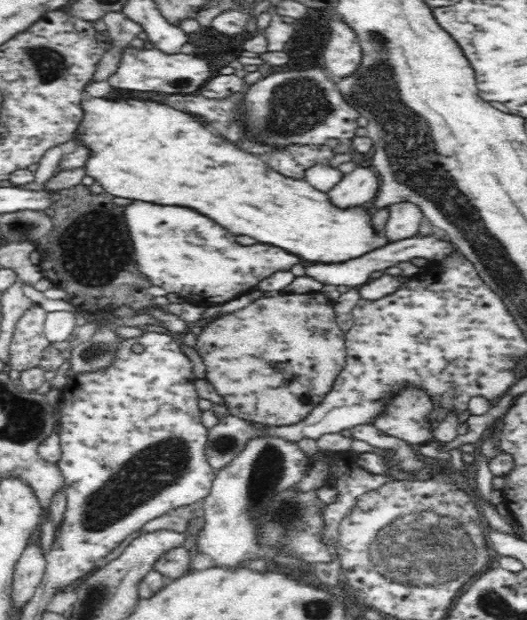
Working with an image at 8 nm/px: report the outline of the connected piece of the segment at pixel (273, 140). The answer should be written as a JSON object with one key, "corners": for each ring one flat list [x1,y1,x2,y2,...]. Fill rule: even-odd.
{"corners":[[317,65,295,69,295,71,279,71,265,75,259,81,245,84,233,109,233,121,240,127,240,136,233,147,241,149,247,143,271,150,287,150,298,147,312,147,315,150,325,146,327,139,337,139,339,144,331,151,331,155,347,155,353,151,353,137,357,135,357,119,360,113,343,101,343,95,334,76]]}

